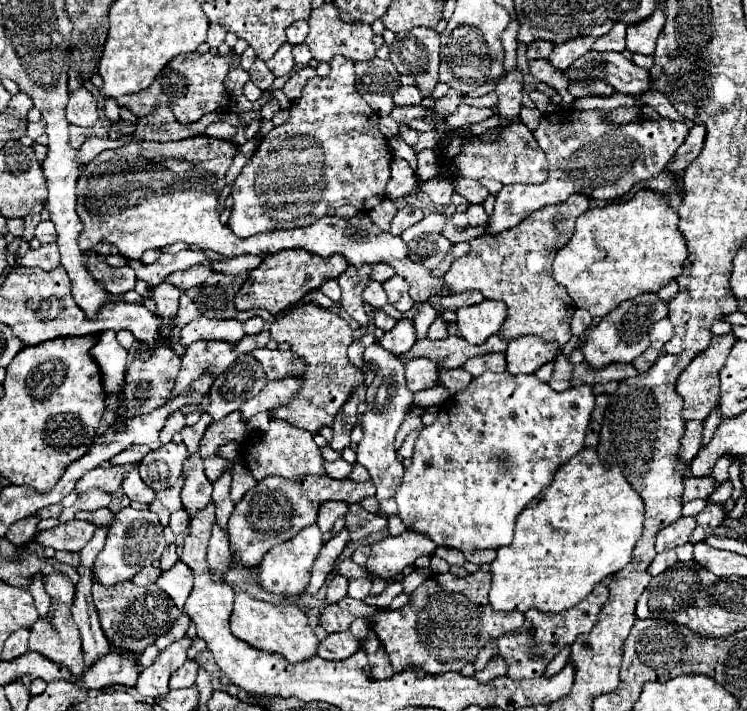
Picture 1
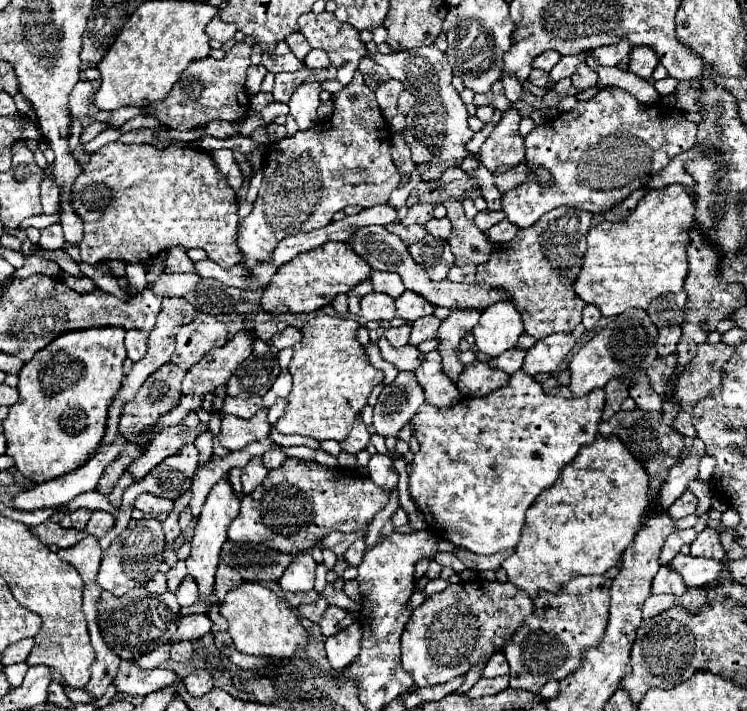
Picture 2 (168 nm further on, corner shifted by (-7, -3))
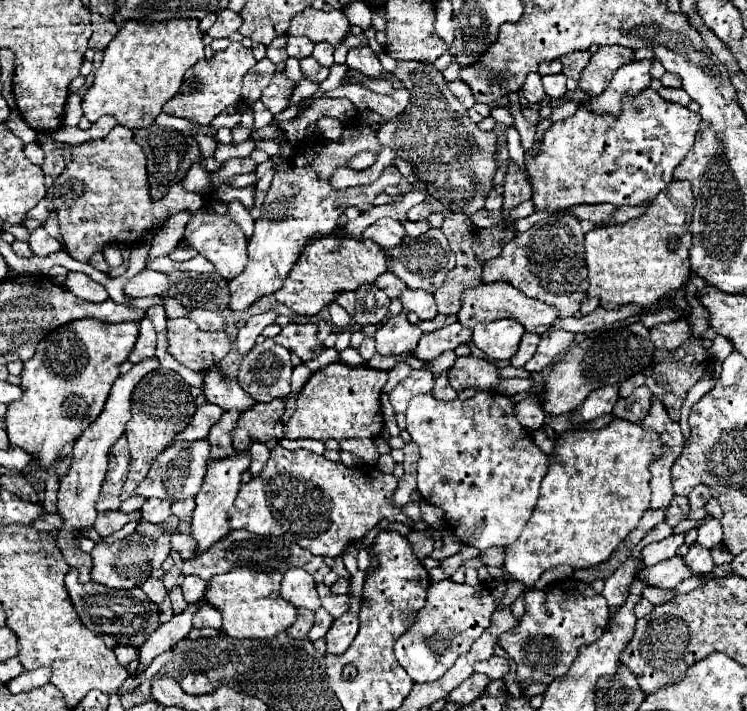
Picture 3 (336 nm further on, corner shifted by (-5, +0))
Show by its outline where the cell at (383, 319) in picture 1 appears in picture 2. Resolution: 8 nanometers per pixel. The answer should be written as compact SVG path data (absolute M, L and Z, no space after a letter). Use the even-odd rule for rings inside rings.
M401 325L401 327L389 327L385 329L385 339L393 345L393 347L403 347L409 341L409 333L411 327L409 325Z

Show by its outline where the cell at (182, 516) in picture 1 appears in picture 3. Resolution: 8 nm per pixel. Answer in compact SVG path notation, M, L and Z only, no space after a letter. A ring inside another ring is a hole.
M183 498L183 500L173 502L173 514L179 518L191 516L193 510L195 510L195 498Z

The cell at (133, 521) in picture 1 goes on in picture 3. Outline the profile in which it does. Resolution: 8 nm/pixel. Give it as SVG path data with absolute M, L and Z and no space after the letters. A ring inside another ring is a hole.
M137 532L125 536L123 540L117 540L113 544L105 544L99 542L93 550L91 550L91 558L93 558L93 570L91 570L91 580L111 586L111 588L133 588L133 586L141 586L149 574L151 574L151 558L153 558L153 548L155 542L147 540L147 536L139 536Z

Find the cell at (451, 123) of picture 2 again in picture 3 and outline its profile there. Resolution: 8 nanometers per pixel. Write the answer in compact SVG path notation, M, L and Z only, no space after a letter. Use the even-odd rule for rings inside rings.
M397 62L397 70L391 72L395 78L403 80L407 84L407 90L411 92L411 102L403 110L401 116L393 118L389 126L383 126L377 134L381 146L389 146L399 158L407 160L415 172L415 176L425 184L427 192L445 204L451 212L463 212L471 216L477 210L485 208L485 200L491 192L495 172L499 168L497 164L497 134L483 132L475 122L469 120L467 110L457 102L457 98L451 94L451 90L445 86L445 78L441 72L433 68L433 64L415 64L415 62Z

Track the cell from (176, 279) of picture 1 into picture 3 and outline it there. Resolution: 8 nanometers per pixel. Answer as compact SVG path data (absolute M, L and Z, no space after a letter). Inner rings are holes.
M141 270L135 274L123 288L125 296L129 298L139 298L139 296L161 296L167 290L169 276L163 272L153 272L153 270Z

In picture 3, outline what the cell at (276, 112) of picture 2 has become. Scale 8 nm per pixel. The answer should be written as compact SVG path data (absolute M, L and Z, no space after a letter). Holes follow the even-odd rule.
M303 79L301 81L301 86L297 88L297 96L293 98L293 104L295 102L299 102L301 98L309 98L311 94L315 94L319 90L319 82L313 82L313 80L310 79Z

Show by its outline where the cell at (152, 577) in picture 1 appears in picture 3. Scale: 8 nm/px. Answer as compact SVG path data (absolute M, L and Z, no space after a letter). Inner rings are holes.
M149 578L149 580L141 586L141 590L143 590L143 592L149 596L149 600L155 602L157 606L161 606L163 598L167 596L167 592L165 592L165 588L163 588L163 580L153 580L153 578Z

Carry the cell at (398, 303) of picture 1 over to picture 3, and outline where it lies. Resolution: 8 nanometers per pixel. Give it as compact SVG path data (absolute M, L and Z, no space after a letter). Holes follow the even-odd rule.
M405 290L399 298L401 298L403 308L407 312L415 312L419 316L419 320L431 320L439 314L433 294L419 292L419 290Z

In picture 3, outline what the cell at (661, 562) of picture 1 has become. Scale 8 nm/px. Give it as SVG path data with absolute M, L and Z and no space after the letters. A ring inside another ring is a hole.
M643 588L643 598L647 598L653 606L659 606L659 604L665 604L669 600L673 600L675 592L667 592L663 588Z

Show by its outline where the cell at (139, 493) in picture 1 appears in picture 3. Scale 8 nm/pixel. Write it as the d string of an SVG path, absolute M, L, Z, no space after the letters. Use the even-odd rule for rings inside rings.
M149 498L143 508L143 520L151 524L163 524L171 516L171 500L161 500L161 498Z

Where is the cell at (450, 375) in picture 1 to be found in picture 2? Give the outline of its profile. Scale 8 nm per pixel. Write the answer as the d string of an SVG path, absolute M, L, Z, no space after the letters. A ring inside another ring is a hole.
M453 309L447 319L441 321L441 327L437 331L437 337L441 339L437 351L443 357L443 369L449 375L449 379L457 381L463 373L463 363L459 361L459 339L465 337L473 325L477 325L481 317L481 311L473 309Z

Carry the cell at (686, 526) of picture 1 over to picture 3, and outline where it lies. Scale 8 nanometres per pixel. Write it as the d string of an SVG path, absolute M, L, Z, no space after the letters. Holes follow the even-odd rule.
M673 534L661 542L655 542L655 544L649 544L643 548L643 564L649 568L649 566L655 566L663 560L669 560L675 556L677 548L683 544L683 534Z

